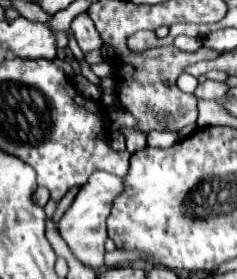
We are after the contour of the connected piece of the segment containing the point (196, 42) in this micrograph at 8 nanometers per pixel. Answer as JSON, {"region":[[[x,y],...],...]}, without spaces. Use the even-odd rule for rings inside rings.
{"region":[[[178,36],[174,40],[174,46],[180,50],[198,50],[202,46],[200,38],[190,38],[190,36]]]}

